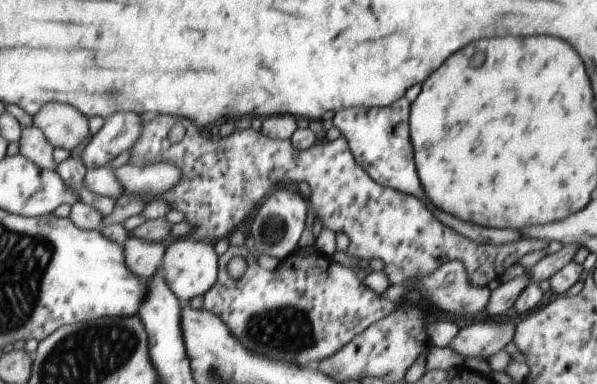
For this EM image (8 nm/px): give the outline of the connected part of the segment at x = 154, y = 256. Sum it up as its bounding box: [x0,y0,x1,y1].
[122,236,166,282]

